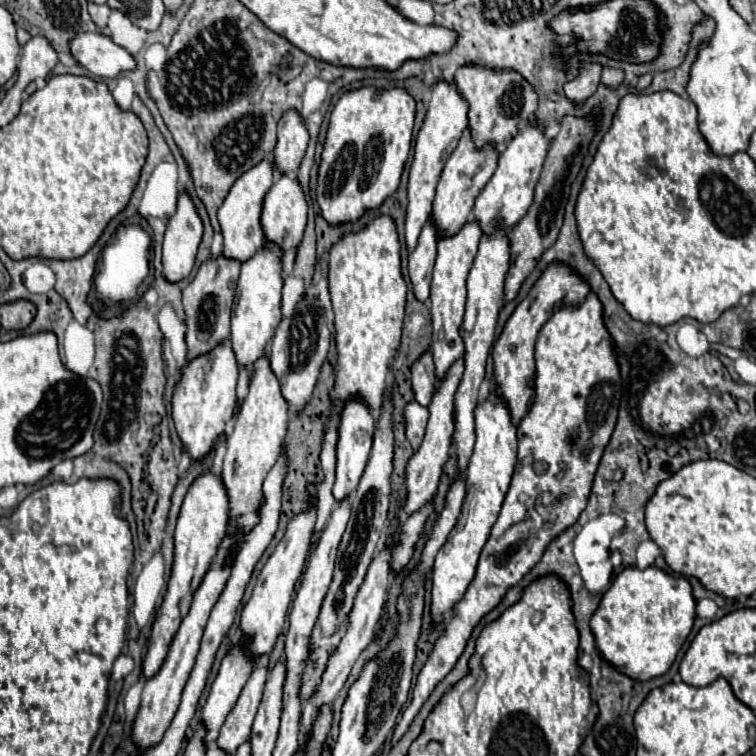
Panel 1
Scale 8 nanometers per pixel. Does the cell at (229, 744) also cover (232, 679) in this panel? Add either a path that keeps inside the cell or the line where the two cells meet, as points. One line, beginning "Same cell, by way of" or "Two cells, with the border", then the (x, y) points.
Two cells, with the border (215, 744), (226, 717), (234, 708), (246, 681), (248, 681), (252, 674), (257, 658)

